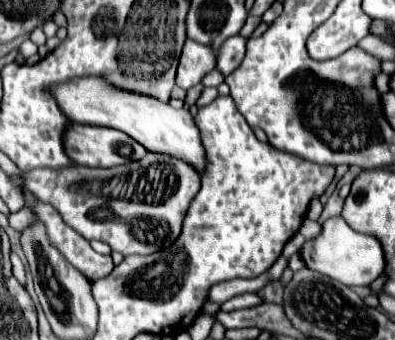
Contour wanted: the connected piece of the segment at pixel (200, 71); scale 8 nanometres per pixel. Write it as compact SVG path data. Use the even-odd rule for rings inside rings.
M187 39L177 67L177 85L181 89L191 89L213 67L215 67L215 51L207 45L195 43L193 39Z

